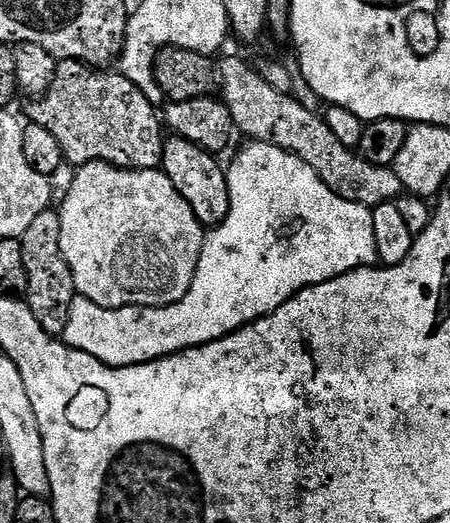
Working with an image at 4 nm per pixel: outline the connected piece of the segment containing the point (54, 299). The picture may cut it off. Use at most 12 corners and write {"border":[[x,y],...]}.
{"border":[[58,211],[24,229],[24,301],[65,336],[78,295],[60,249]]}

